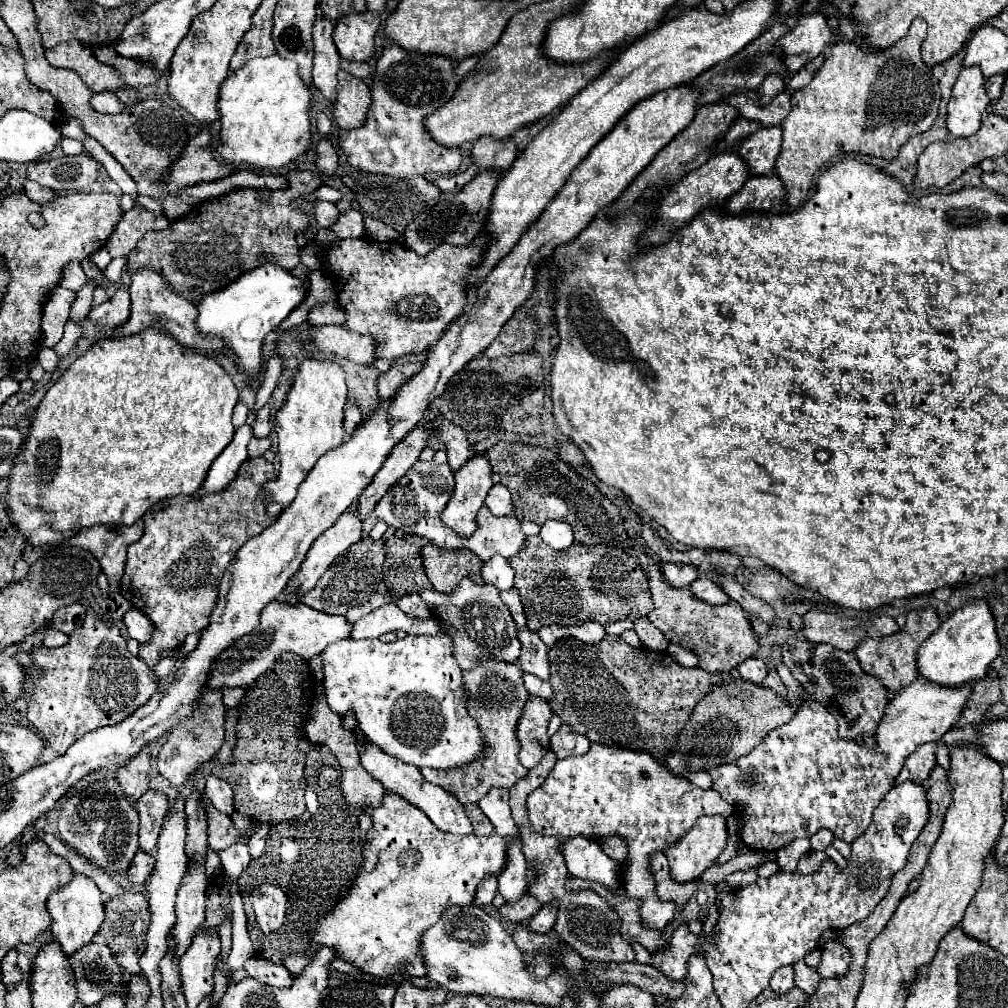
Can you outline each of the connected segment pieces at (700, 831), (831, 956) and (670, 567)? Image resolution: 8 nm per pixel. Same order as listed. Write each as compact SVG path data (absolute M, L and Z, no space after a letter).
M716 815L716 817L700 817L688 833L684 833L674 845L670 845L670 847L666 847L662 851L666 855L666 859L668 859L668 865L670 865L670 877L676 883L698 881L700 875L726 849L726 839L728 839L728 831L726 831L726 823L724 823L724 819L720 815Z
M830 941L822 951L822 961L816 971L820 977L842 977L848 973L848 965L850 965L850 951L846 951L842 943Z
M662 563L664 577L670 585L674 587L684 587L690 585L694 579L698 579L698 569L692 565L682 565L682 563Z

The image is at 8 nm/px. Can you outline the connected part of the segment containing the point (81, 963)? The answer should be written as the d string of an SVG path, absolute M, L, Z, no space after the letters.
M90 943L90 947L82 947L78 955L70 957L70 965L76 977L78 999L86 1007L96 1005L98 999L110 991L114 971L122 971L114 953L104 943Z

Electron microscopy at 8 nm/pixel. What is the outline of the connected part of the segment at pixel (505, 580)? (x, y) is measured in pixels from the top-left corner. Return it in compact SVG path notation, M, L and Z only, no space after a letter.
M494 555L490 561L484 563L482 579L490 585L496 585L500 591L506 591L506 589L514 587L514 569L510 567L510 563L504 557Z

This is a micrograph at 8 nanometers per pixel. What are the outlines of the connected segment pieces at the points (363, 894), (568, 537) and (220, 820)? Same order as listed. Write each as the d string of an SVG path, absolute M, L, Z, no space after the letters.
M386 793L382 805L374 809L372 829L364 837L364 861L352 887L328 915L306 927L308 941L316 947L334 949L334 955L338 959L356 965L376 979L394 981L396 975L400 975L400 979L424 977L426 965L420 953L420 939L424 929L434 925L444 909L452 905L470 905L474 901L478 883L486 875L502 871L506 861L504 851L506 841L496 833L492 833L490 837L460 837L440 831L418 807L410 805L396 793Z
M546 521L540 529L540 537L552 547L552 549L568 549L574 543L572 527L564 521Z
M206 805L208 811L208 845L210 849L228 849L234 843L240 843L242 833L234 827L232 819L212 805Z

